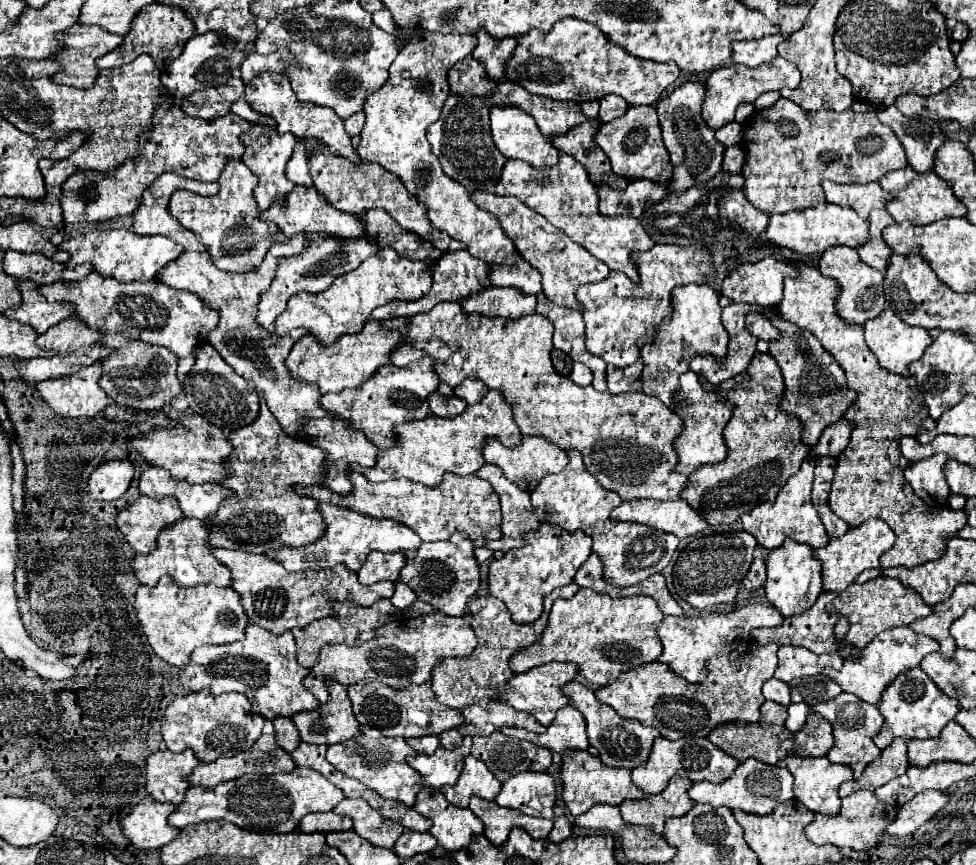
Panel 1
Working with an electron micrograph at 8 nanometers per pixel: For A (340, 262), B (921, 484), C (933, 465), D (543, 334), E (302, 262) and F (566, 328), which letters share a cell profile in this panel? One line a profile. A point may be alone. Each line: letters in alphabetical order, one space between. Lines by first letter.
A E
B C
D
F

